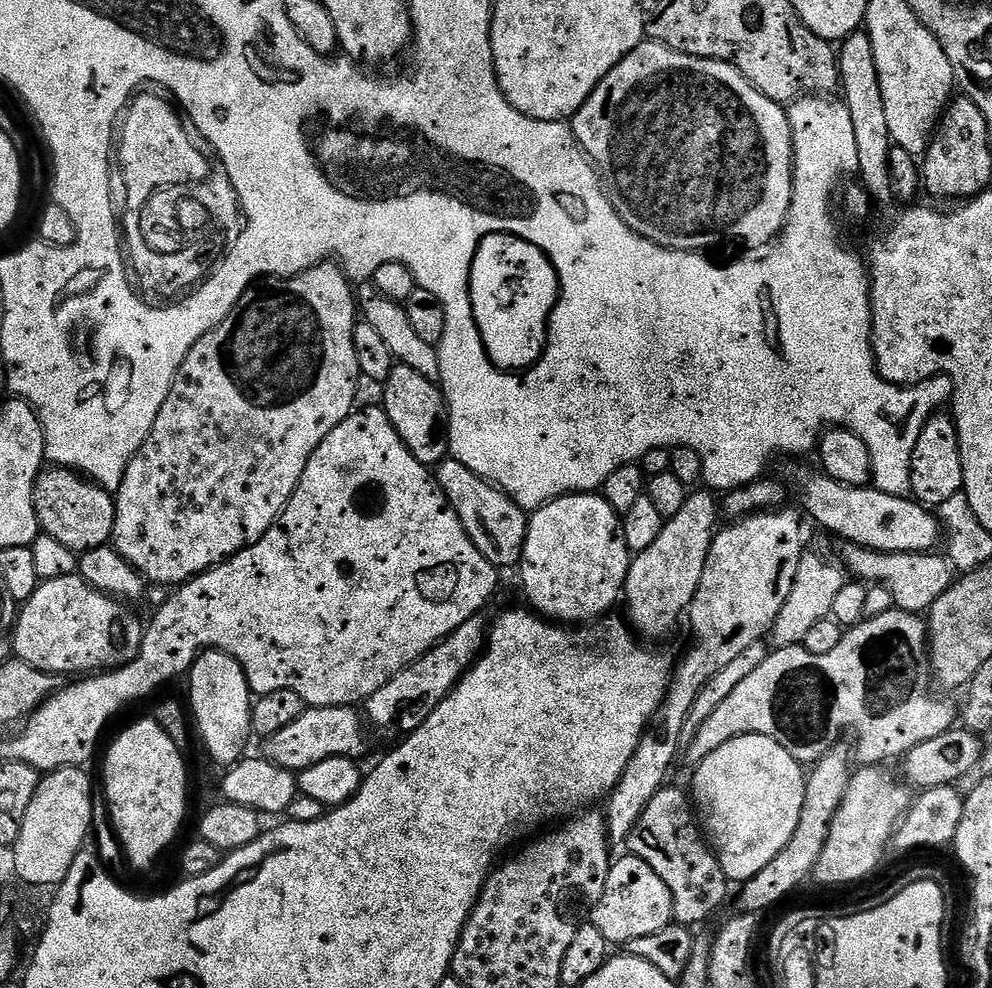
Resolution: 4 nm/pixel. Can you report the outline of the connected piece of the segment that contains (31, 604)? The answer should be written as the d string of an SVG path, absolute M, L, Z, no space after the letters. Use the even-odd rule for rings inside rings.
M83 576L54 578L40 583L32 597L23 601L14 625L14 652L21 660L40 672L50 672L57 677L75 677L77 674L96 674L101 670L124 667L140 655L145 625L119 599L92 588Z

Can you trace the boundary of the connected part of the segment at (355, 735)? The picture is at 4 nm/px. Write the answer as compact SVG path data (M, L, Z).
M305 707L302 718L290 722L278 734L267 737L263 741L263 759L274 766L300 773L317 762L326 762L326 758L350 756L360 758L368 748L368 740L364 737L365 721L355 707L350 708L309 708Z

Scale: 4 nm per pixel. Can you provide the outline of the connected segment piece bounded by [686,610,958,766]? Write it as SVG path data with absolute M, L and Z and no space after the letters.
M891 610L886 613L878 614L877 617L863 619L854 628L849 628L844 633L842 642L838 642L838 646L834 646L834 650L830 650L830 654L810 654L802 646L793 646L790 648L776 648L769 651L766 662L762 662L762 666L758 666L758 670L754 670L746 677L737 688L722 701L722 706L718 706L718 710L714 710L714 714L710 714L710 718L706 718L706 722L702 722L702 726L698 730L698 734L687 745L686 756L688 752L689 765L695 766L700 764L710 754L714 754L714 750L718 750L718 746L726 746L726 742L730 742L739 736L765 736L766 738L774 738L774 742L778 742L778 746L782 746L782 750L786 750L786 754L793 756L802 766L811 766L817 760L822 759L835 744L841 743L843 732L848 732L853 728L856 731L856 744L854 743L854 756L861 765L864 766L884 766L897 756L903 758L907 756L910 750L914 750L914 746L918 746L922 742L926 742L930 738L938 738L938 734L949 732L957 723L958 708L952 704L947 704L944 700L935 700L932 692L928 689L928 683L933 683L934 677L930 667L930 657L928 654L928 626L927 623L915 612L901 612L899 610Z

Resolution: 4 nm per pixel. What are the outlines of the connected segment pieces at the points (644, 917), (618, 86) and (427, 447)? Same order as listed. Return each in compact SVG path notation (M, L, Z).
M624 854L624 857L613 859L612 869L606 878L606 890L602 890L602 898L598 898L595 908L590 912L590 923L602 930L602 938L606 938L609 945L627 946L634 938L646 938L646 934L658 934L666 925L673 923L672 899L670 890L666 890L666 882L646 866L642 858L631 854Z
M645 39L630 54L626 54L626 58L622 58L622 62L618 62L618 66L614 66L614 70L610 70L610 74L606 74L606 78L602 78L602 82L594 90L594 94L590 94L590 98L582 105L572 117L570 121L572 133L576 136L580 148L584 151L584 155L592 161L597 172L600 173L603 183L607 185L606 191L610 202L614 206L614 210L622 218L622 222L626 222L626 226L630 226L630 230L637 232L642 238L646 238L650 242L654 242L663 248L673 248L674 250L682 250L683 252L703 253L704 248L712 248L715 244L720 244L723 240L745 240L748 244L764 244L768 246L779 237L784 230L784 223L788 221L788 211L792 205L792 131L790 130L790 122L788 121L788 113L781 105L776 104L770 98L766 98L766 94L758 91L743 74L737 70L735 64L729 64L727 60L707 60L706 58L698 58L690 54L682 54L678 50L674 50L665 44L659 44L657 40Z
M396 364L390 370L390 378L384 381L382 407L390 418L394 430L398 430L398 438L402 438L402 442L408 447L410 454L414 454L414 458L418 458L418 462L422 462L425 466L435 466L441 464L443 460L449 459L448 403L444 401L443 391L437 381L422 378L422 374L418 374L418 370L410 370L410 366Z

